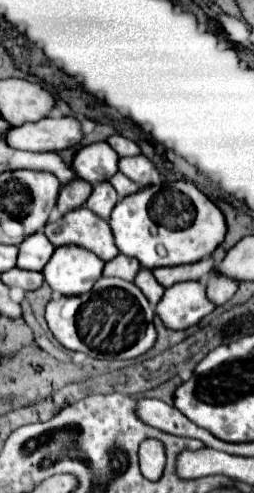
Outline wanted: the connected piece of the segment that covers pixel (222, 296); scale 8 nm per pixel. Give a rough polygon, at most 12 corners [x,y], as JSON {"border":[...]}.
{"border":[[209,273],[207,295],[225,305],[237,291],[237,281]]}

